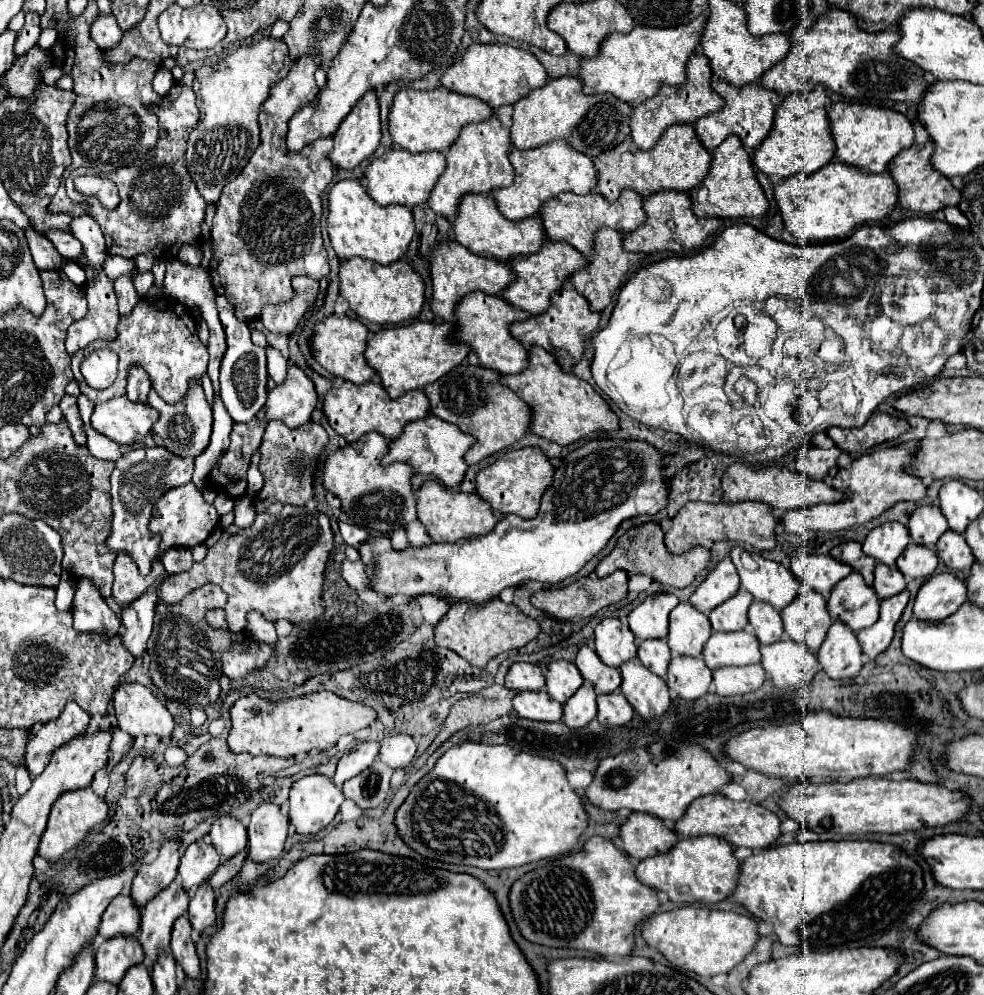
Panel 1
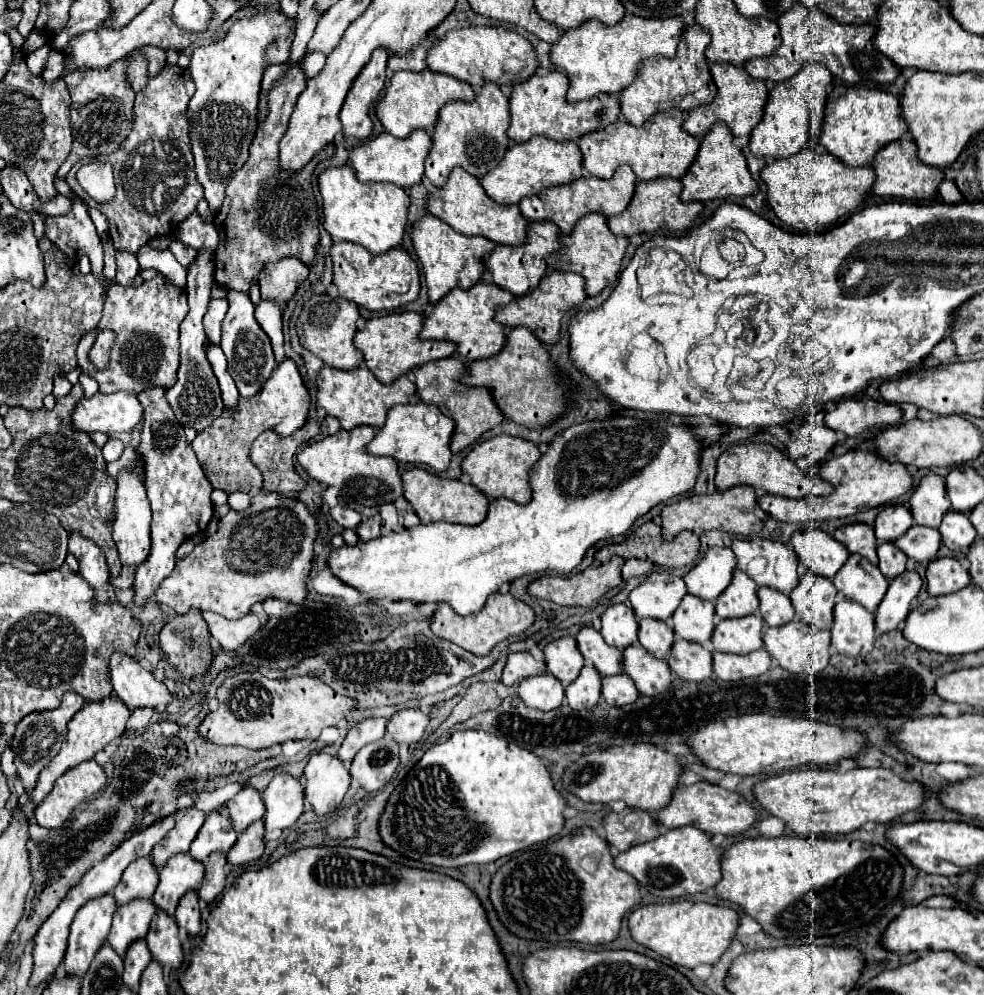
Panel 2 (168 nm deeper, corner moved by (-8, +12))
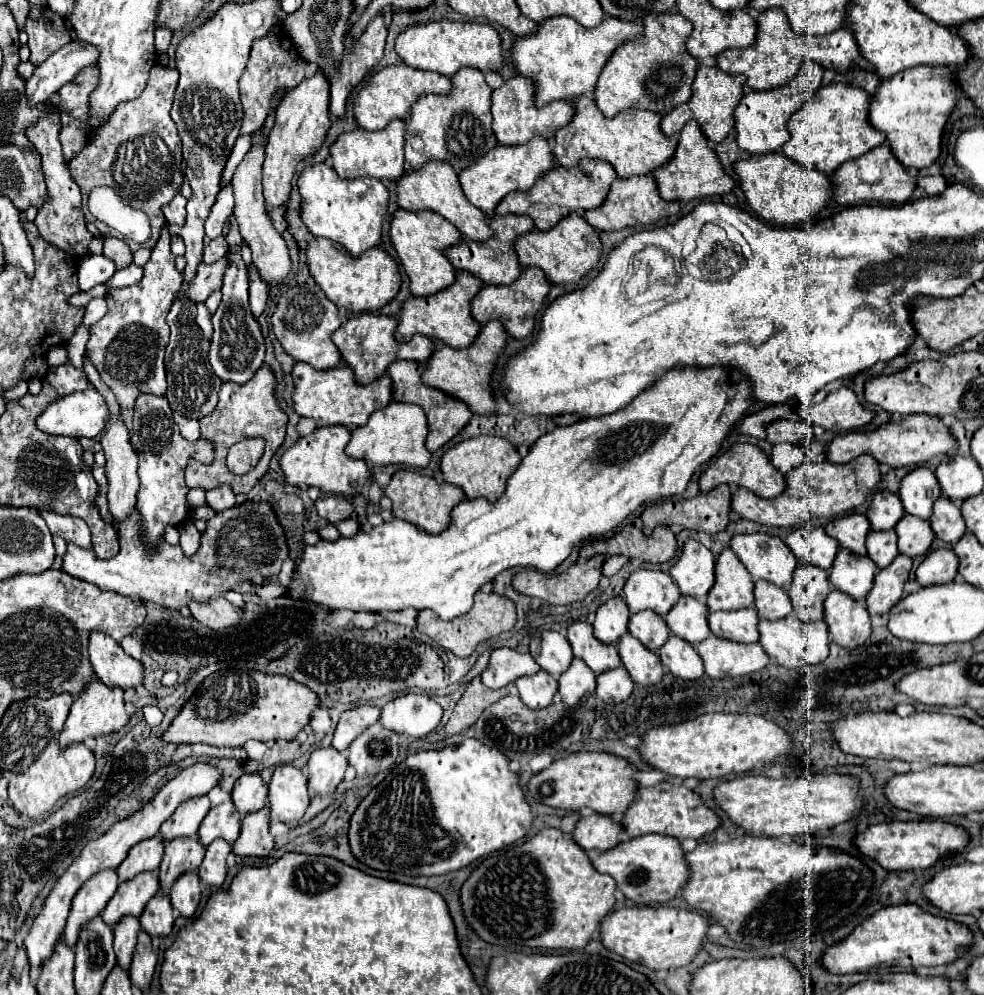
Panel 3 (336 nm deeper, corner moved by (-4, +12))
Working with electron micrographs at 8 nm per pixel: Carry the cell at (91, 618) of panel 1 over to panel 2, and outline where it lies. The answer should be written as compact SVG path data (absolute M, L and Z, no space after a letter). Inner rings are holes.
M70 534L68 552L76 556L80 564L80 574L92 586L96 602L110 602L110 570L100 548L96 548L96 544L92 544L92 540L88 538Z

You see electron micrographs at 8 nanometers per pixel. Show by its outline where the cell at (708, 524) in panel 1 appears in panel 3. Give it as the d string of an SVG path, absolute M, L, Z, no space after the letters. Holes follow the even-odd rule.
M726 484L722 486L716 486L714 490L706 492L706 494L698 494L694 498L688 498L688 500L668 500L668 502L658 502L658 504L652 504L652 506L646 506L644 512L640 514L642 518L642 532L644 534L652 534L652 528L658 526L658 524L664 524L664 526L672 526L672 524L678 524L682 528L690 528L690 530L700 530L700 532L708 532L708 534L714 534L714 532L720 532L728 526L730 518L730 500L732 500L732 492Z

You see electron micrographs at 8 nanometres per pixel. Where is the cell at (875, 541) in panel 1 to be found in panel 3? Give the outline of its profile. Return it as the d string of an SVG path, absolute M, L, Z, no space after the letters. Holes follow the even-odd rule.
M878 490L872 496L872 502L870 502L868 512L866 512L872 530L894 528L902 514L904 514L904 508L902 508L902 502L900 502L898 494L890 492L890 490Z

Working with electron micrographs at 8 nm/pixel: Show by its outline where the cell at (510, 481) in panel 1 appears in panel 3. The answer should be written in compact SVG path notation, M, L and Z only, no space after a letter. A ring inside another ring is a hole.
M478 436L448 448L440 460L440 472L448 484L460 486L466 498L486 498L488 502L492 502L502 496L506 478L514 472L520 460L520 454L516 452L516 448L512 448L512 444L508 444L508 440L500 440L494 436Z

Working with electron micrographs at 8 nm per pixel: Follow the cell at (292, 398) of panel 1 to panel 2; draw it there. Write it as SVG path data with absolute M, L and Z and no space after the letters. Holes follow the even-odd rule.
M286 358L276 366L276 372L268 384L264 384L264 392L256 396L256 400L240 398L240 408L230 414L224 412L210 428L200 432L192 442L192 448L214 488L226 492L250 492L254 488L262 488L262 474L250 460L250 446L264 430L280 430L282 436L292 434L308 420L310 412L310 392L298 372L294 360Z

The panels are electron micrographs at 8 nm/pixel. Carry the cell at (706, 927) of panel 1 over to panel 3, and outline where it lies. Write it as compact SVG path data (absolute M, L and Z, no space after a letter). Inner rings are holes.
M632 906L610 912L600 922L600 942L610 952L624 956L630 962L640 962L652 970L670 970L688 964L696 952L700 952L702 942L706 940L706 930L710 918L668 906Z

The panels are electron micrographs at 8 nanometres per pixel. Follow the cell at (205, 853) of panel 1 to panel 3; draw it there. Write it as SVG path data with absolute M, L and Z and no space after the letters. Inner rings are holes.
M232 800L214 806L214 808L210 808L208 816L204 818L204 822L200 826L200 832L198 832L200 842L204 846L208 846L212 840L224 838L230 844L234 844L236 838L240 836L240 822L242 822L242 816L236 810Z

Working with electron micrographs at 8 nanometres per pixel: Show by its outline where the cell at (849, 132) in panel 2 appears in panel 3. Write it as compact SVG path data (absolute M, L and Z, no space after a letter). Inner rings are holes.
M844 82L822 86L812 100L808 100L800 110L796 110L790 116L786 124L790 140L780 150L790 160L830 176L836 170L836 166L860 158L872 148L884 144L884 134L878 134L868 122L868 104L870 94L862 88Z

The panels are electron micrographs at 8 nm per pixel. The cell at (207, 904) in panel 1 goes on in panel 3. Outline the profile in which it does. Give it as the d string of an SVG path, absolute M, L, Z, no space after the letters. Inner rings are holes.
M216 838L208 848L206 848L206 856L200 864L200 878L204 884L208 886L222 886L226 880L226 856L230 854L232 844L228 844L222 838Z

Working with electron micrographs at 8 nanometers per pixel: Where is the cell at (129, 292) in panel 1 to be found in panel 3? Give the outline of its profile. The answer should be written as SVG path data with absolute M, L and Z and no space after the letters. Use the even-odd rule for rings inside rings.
M112 236L104 238L104 256L114 260L118 270L132 264L132 252L130 252L128 244L124 240L118 240L118 238L112 238Z

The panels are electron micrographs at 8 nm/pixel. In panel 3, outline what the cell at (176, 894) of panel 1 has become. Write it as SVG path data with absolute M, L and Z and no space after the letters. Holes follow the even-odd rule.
M176 838L166 842L164 858L160 862L160 884L168 890L176 878L188 870L196 870L204 858L206 848L198 838Z

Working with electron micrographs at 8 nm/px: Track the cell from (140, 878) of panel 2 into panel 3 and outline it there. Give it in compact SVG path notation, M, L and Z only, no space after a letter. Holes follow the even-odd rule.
M160 836L142 840L128 852L124 862L116 868L120 882L130 880L140 872L158 872L162 854L164 854L164 840Z

